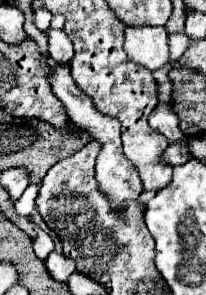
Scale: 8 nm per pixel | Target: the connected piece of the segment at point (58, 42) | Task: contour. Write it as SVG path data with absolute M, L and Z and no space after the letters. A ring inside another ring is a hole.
M50 28L46 34L48 34L48 54L50 54L50 58L56 60L56 62L62 62L62 64L68 64L72 60L74 50L72 50L72 42L66 36L66 32Z

